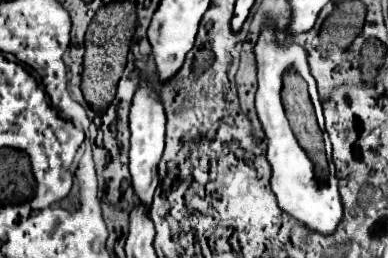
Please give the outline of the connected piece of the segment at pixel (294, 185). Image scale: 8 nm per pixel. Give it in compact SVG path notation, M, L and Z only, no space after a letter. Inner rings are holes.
M266 25L260 31L258 43L254 47L254 53L256 53L256 77L258 77L256 111L258 111L258 119L262 123L262 129L264 129L264 135L266 135L266 143L268 143L268 163L272 165L272 191L274 191L282 211L290 213L292 217L302 221L312 231L328 235L328 233L336 231L336 225L342 219L342 203L340 203L340 195L338 195L338 179L336 179L336 171L334 171L334 163L332 163L332 149L330 149L328 135L324 135L324 143L326 143L326 155L328 155L330 165L328 165L326 181L320 183L316 173L314 173L314 163L306 155L306 151L298 145L298 139L294 137L294 133L292 133L292 129L288 125L282 101L280 101L282 75L284 75L284 71L288 67L296 67L296 71L308 83L310 97L314 101L314 109L322 111L322 105L320 105L320 99L318 99L318 91L316 91L316 81L310 75L306 51L304 51L304 47L300 47L296 43L288 43L288 45L276 43L274 27Z

